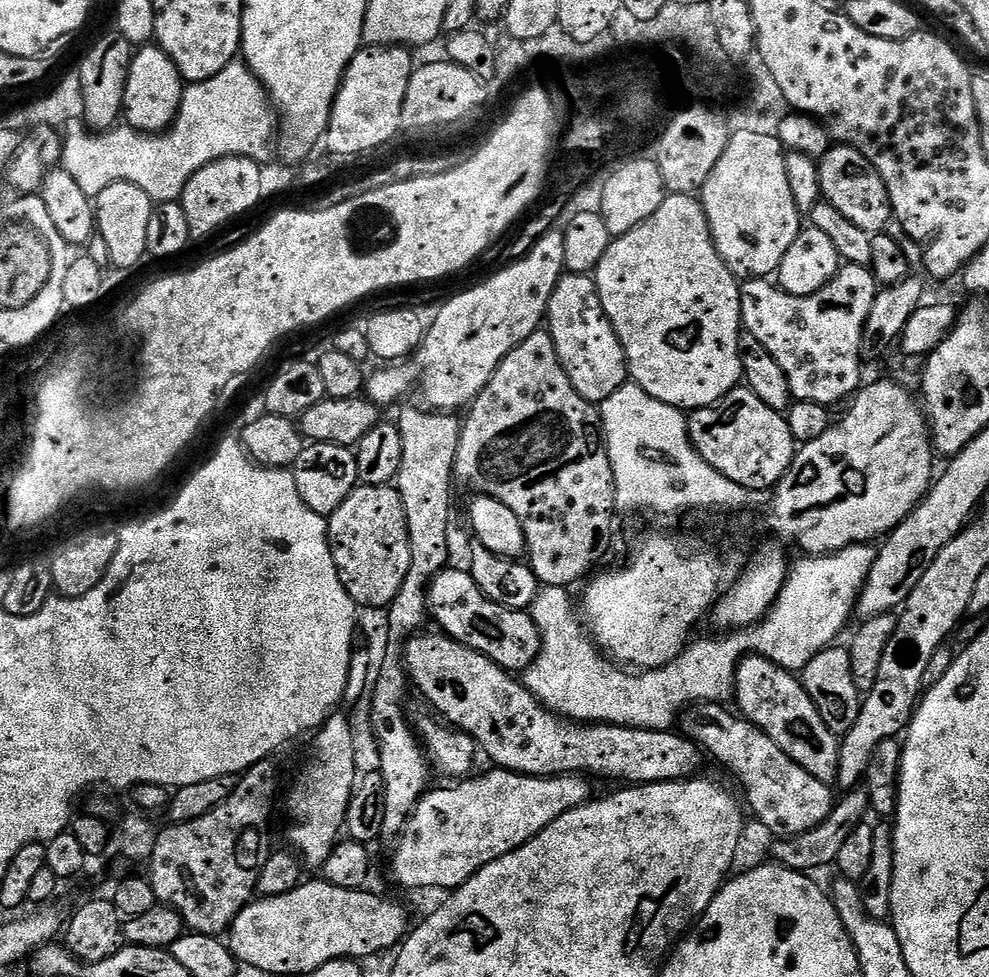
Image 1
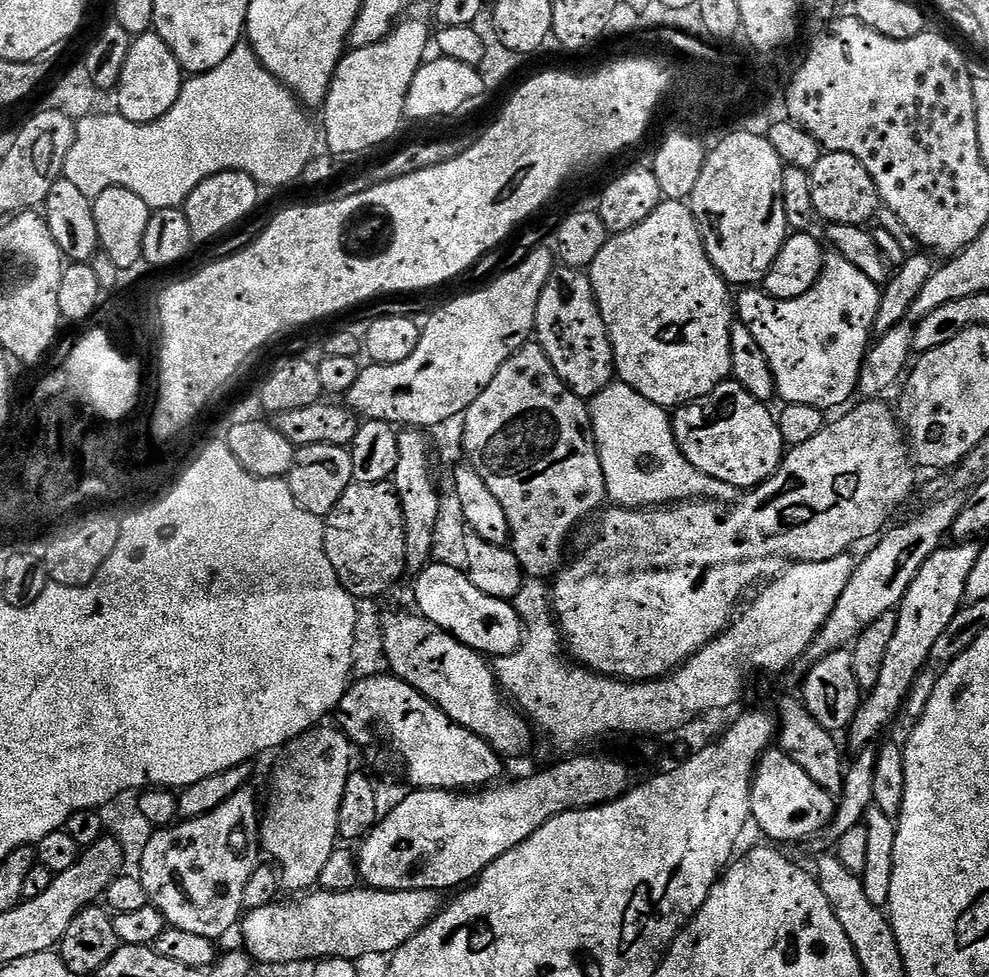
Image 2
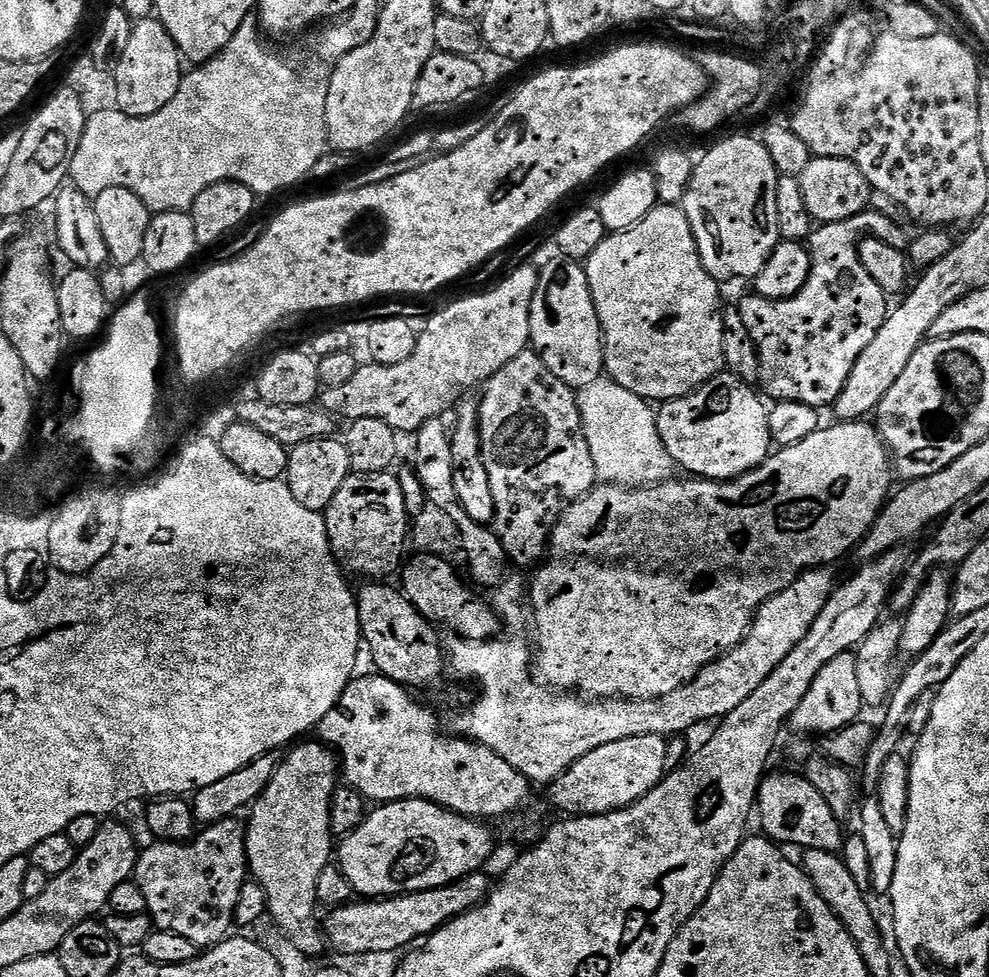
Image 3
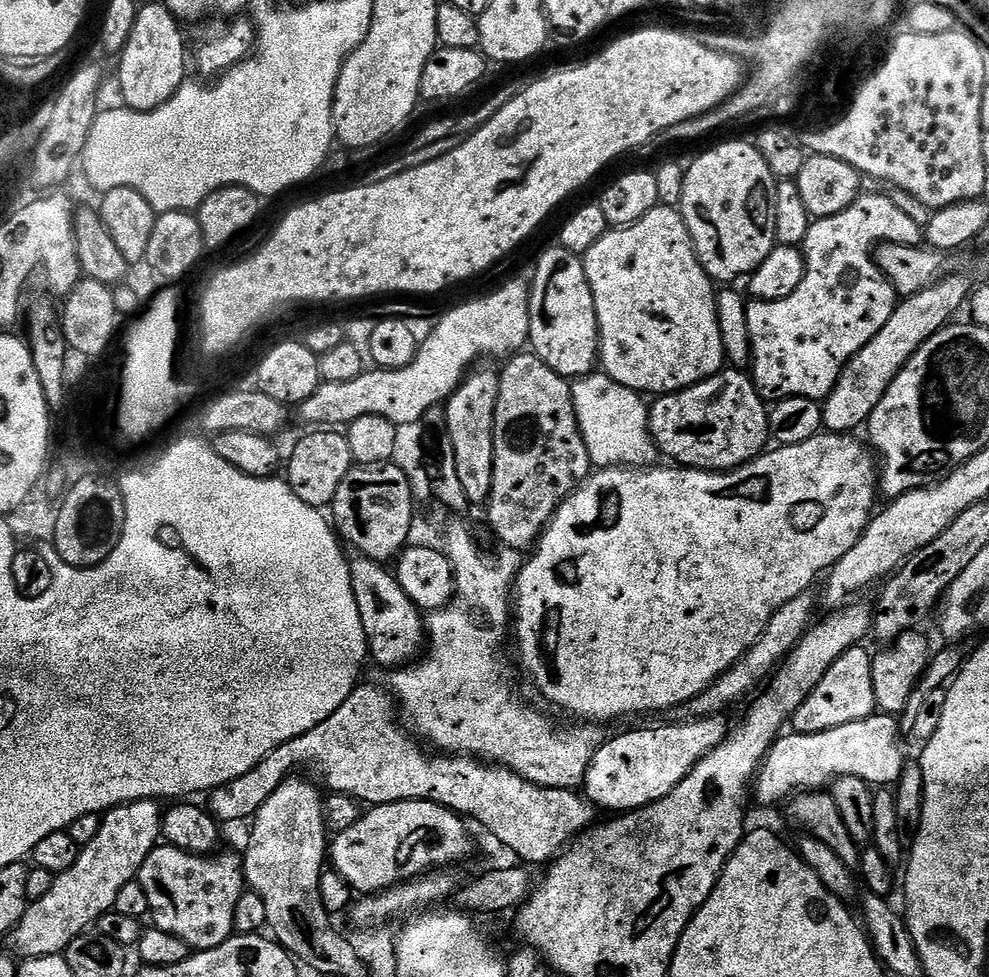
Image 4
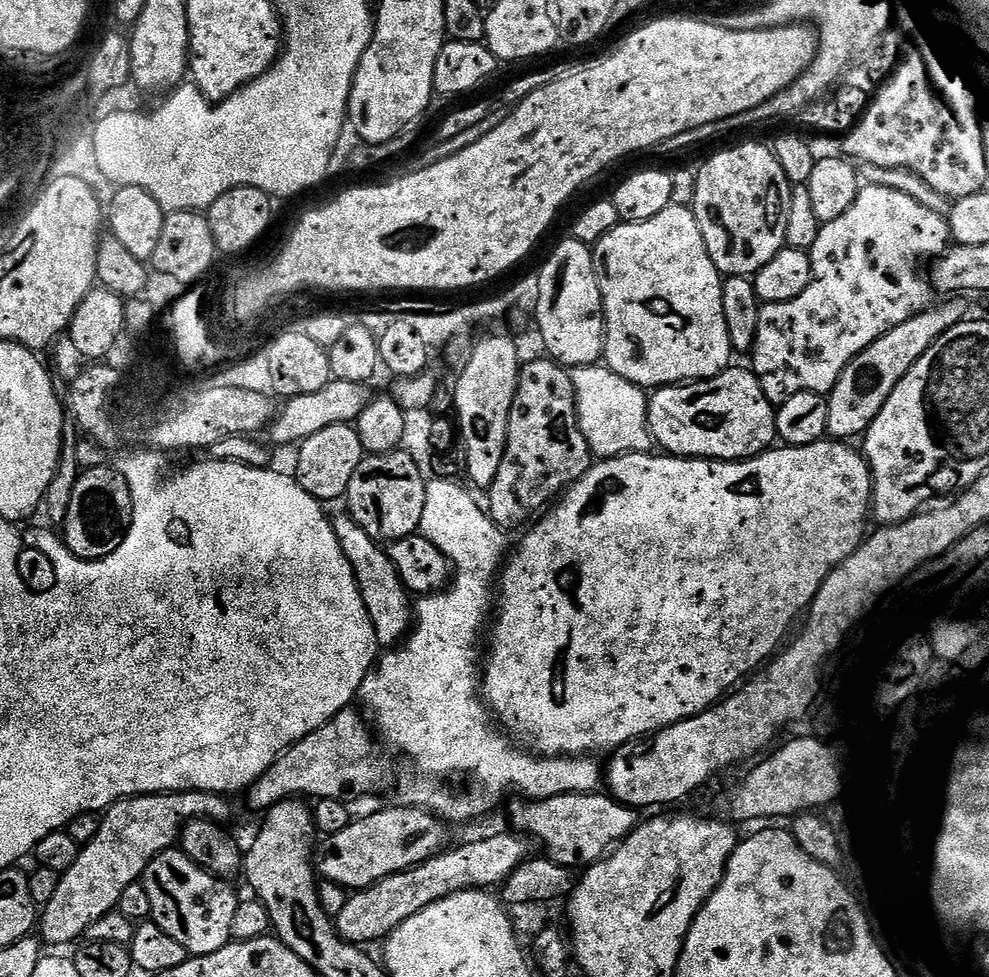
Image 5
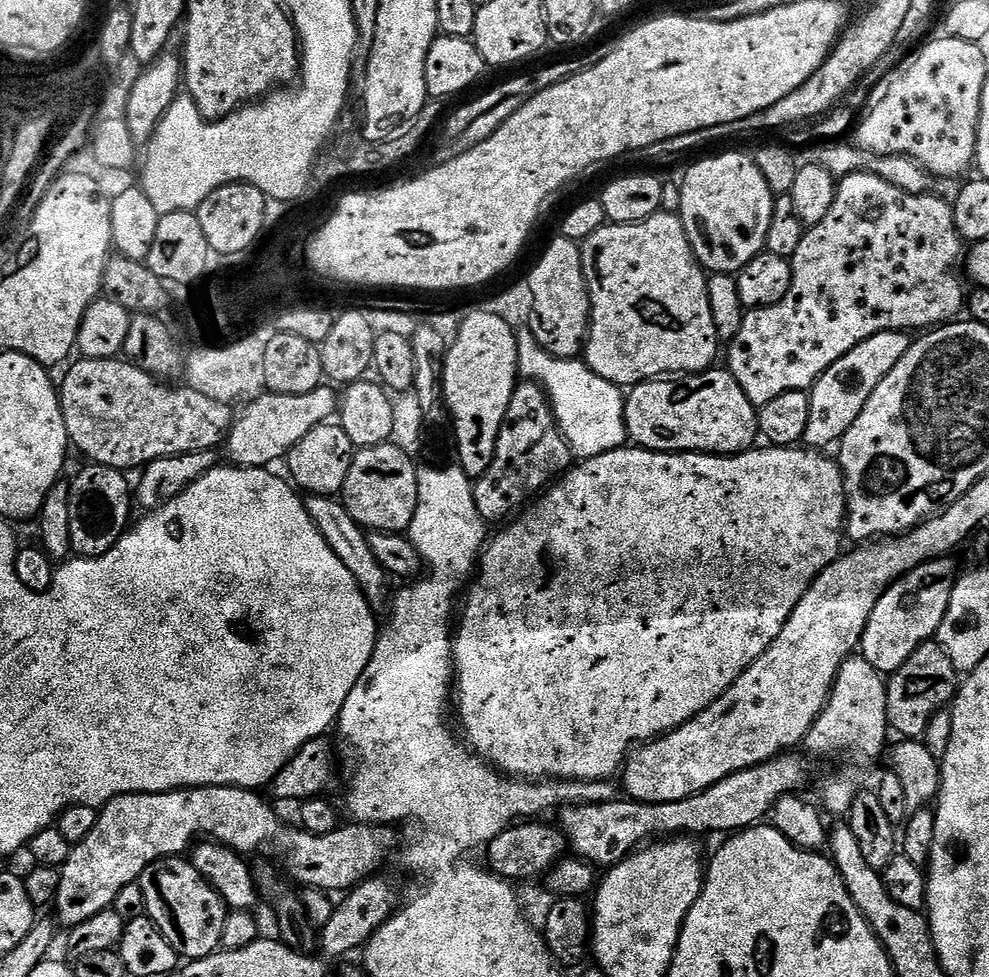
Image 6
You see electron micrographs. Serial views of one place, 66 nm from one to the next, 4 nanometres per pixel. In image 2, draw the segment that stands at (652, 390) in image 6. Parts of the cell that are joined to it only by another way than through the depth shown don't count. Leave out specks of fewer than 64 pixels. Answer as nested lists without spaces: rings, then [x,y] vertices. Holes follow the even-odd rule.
[[[735,378],[724,380],[709,396],[682,404],[672,416],[672,433],[682,450],[682,454],[700,472],[733,484],[738,490],[751,490],[757,484],[763,484],[780,469],[786,455],[786,445],[774,412],[768,409],[765,401],[750,395]]]

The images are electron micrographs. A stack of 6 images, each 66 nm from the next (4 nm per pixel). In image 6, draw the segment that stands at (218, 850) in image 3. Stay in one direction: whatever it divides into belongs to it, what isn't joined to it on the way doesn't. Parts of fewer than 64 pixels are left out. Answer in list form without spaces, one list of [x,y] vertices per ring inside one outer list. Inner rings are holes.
[[[167,856],[164,860],[156,860],[140,875],[139,884],[142,886],[142,895],[146,898],[146,914],[162,930],[162,934],[174,946],[176,953],[185,961],[206,958],[222,945],[222,926],[226,922],[229,909],[224,899],[217,894],[194,870],[194,866],[187,859],[180,856]]]

